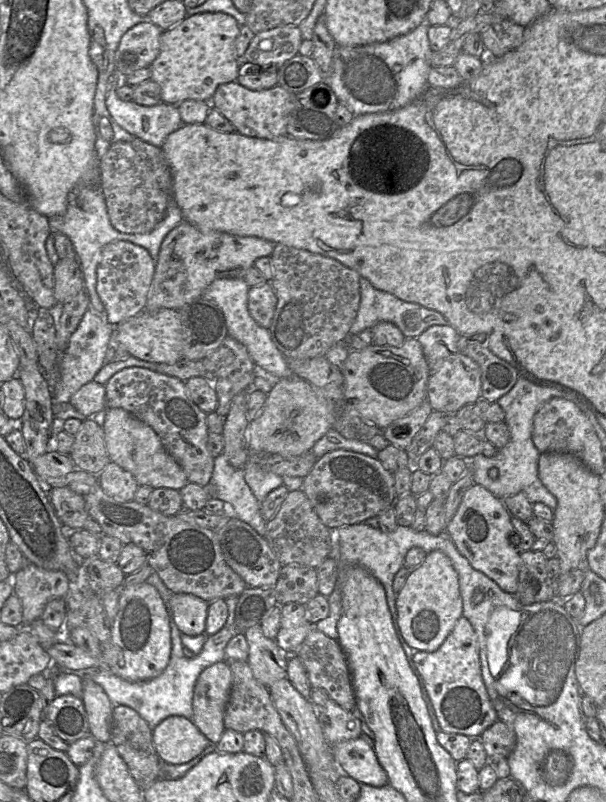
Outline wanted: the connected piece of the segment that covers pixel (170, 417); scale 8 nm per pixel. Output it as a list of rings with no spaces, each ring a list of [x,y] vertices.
[[[127,367],[116,372],[105,384],[105,404],[108,408],[123,408],[151,426],[182,467],[188,482],[208,487],[214,457],[207,448],[207,415],[188,396],[185,382],[143,367]]]

